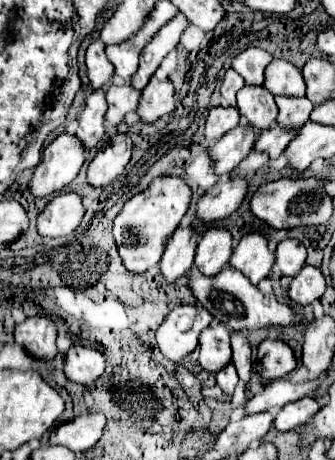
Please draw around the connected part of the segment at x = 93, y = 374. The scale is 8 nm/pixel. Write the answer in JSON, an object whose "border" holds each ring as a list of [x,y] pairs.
{"border":[[[73,345],[63,359],[65,377],[79,385],[89,385],[97,381],[105,371],[105,359],[97,349],[87,349],[83,345]]]}

